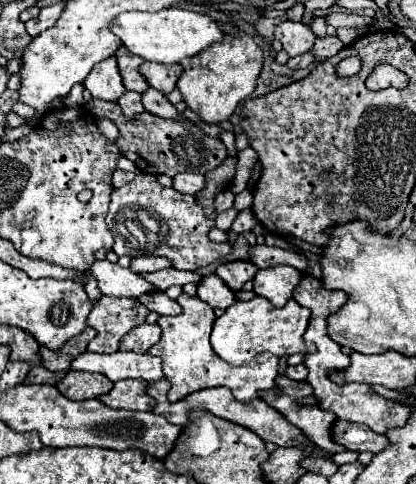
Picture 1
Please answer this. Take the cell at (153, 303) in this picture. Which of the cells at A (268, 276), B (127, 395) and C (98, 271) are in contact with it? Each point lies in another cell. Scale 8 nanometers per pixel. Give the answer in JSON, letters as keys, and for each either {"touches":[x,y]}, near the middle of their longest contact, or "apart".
{"A":"apart","B":"apart","C":{"touches":[145,293]}}

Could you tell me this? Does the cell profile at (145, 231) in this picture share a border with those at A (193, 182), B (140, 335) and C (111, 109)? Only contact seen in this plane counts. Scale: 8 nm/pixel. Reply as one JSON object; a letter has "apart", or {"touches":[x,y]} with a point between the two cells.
{"A":{"touches":[184,192]},"B":"apart","C":{"touches":[148,173]}}

